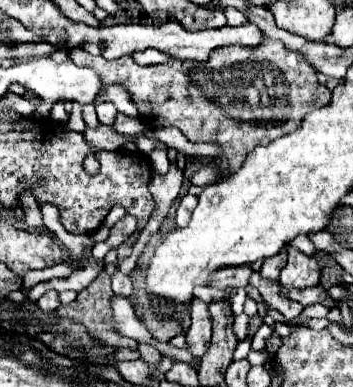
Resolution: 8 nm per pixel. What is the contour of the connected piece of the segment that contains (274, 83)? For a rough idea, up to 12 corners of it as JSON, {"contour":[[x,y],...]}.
{"contour":[[217,49],[141,67],[75,51],[149,127],[219,155],[193,185],[331,101],[301,53]]}

